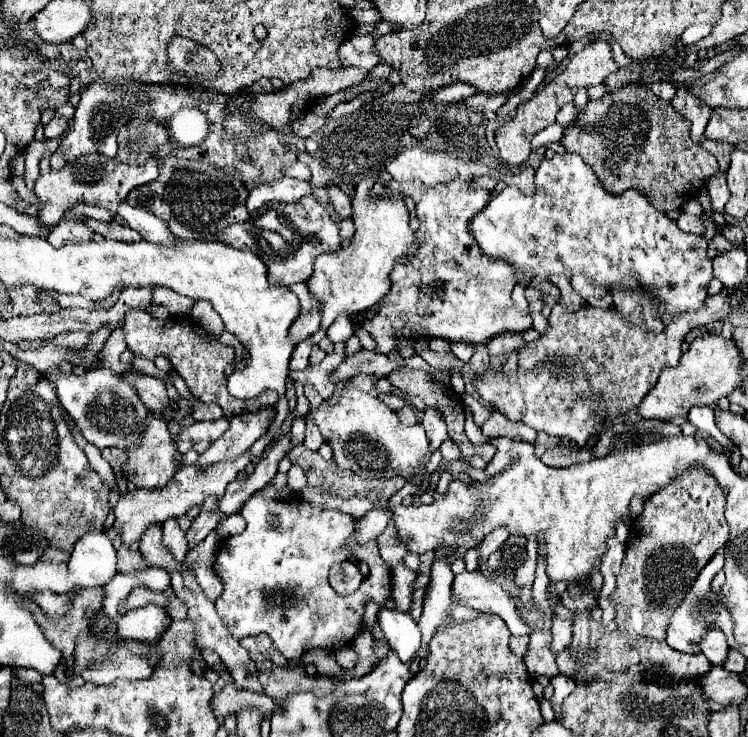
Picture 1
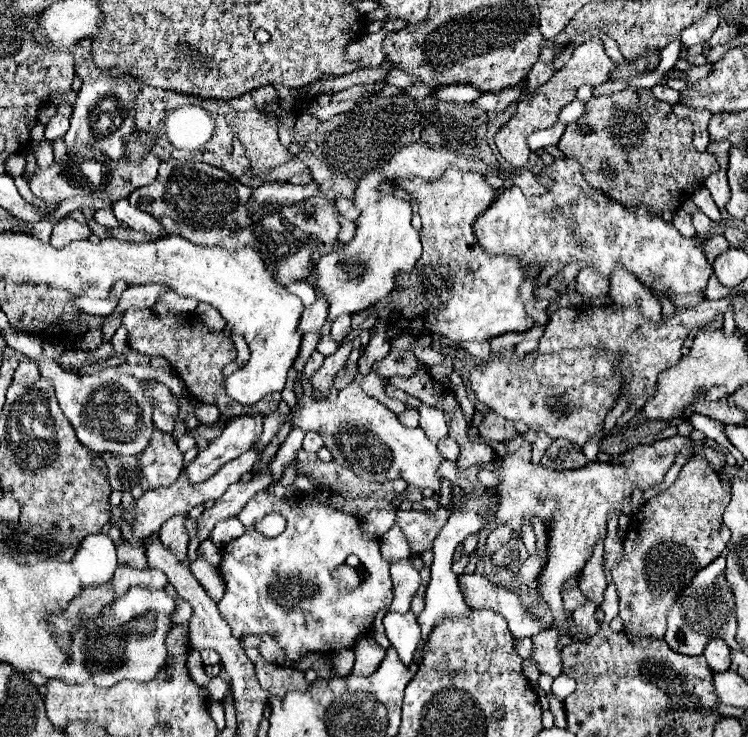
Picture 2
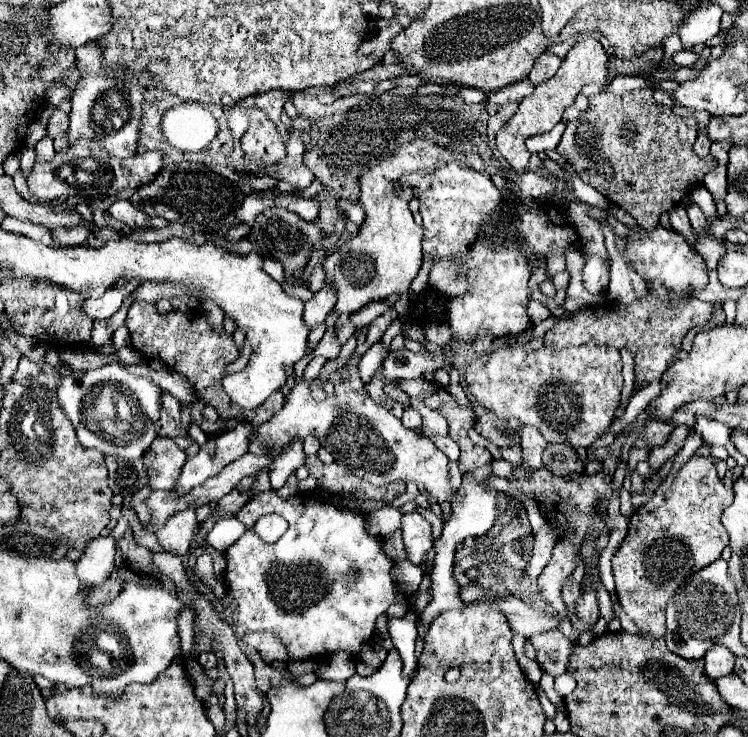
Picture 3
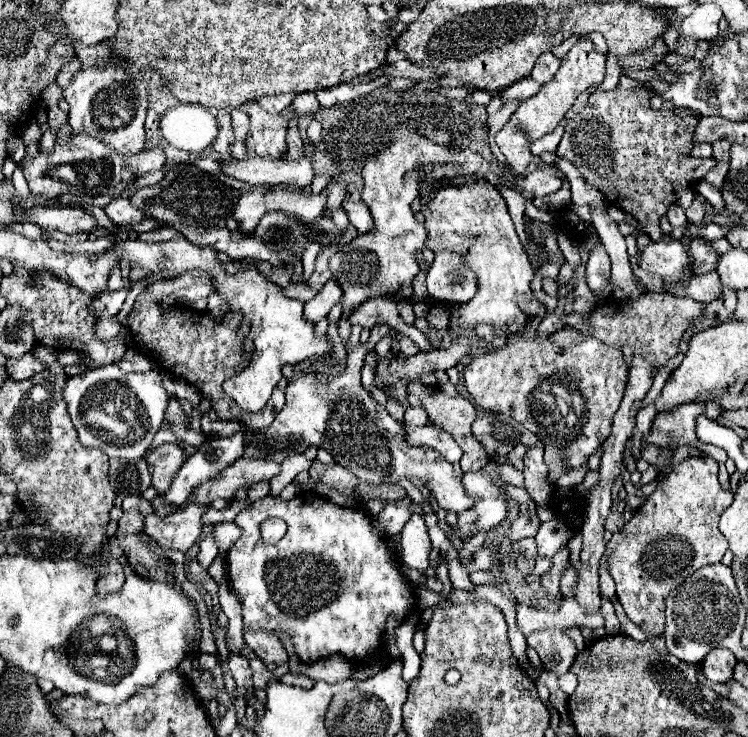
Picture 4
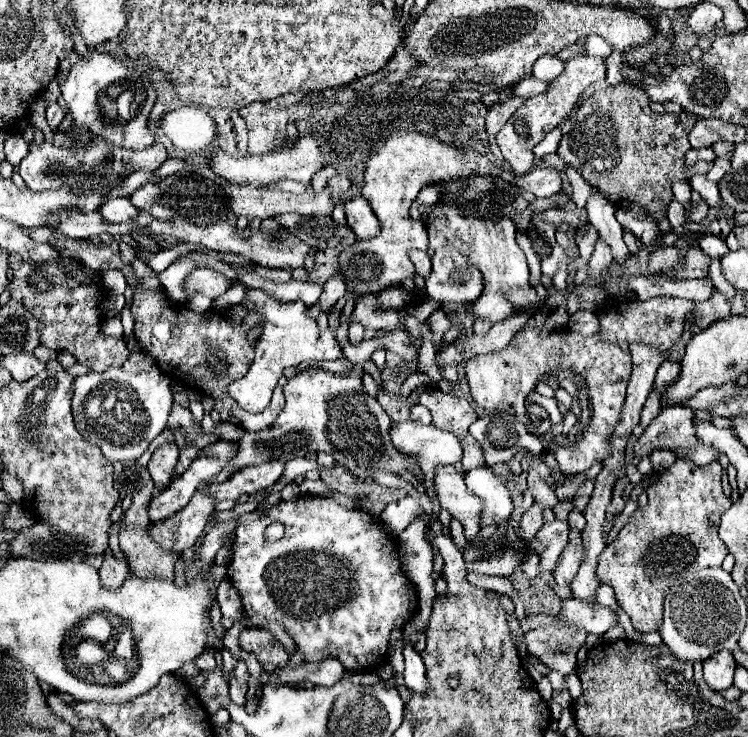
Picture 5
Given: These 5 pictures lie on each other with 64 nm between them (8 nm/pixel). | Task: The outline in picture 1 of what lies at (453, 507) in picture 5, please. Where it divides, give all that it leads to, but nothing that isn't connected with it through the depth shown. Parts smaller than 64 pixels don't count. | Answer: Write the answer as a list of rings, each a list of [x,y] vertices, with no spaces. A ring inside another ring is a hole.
[[[346,388],[338,404],[328,406],[322,402],[318,408],[309,408],[305,421],[311,419],[320,428],[324,440],[334,450],[334,462],[346,470],[354,470],[360,476],[380,480],[392,476],[404,476],[406,480],[424,480],[424,472],[418,474],[420,462],[430,456],[428,438],[424,426],[404,426],[396,418],[396,412],[390,410],[378,398],[360,392],[356,388]]]

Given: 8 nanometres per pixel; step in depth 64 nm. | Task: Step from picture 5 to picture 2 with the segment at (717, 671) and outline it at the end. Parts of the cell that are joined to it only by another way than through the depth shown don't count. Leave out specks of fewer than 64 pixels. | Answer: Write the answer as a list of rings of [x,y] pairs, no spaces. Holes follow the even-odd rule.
[[[712,638],[704,648],[704,656],[712,670],[728,670],[730,666],[730,648],[722,638]]]

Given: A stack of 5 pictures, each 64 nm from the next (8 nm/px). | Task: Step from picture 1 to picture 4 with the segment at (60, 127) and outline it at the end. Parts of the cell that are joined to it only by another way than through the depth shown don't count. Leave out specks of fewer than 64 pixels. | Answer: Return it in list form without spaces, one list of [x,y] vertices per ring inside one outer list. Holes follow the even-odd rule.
[[[54,106],[54,108],[48,110],[48,126],[50,126],[52,132],[58,132],[60,126],[66,124],[66,122],[68,122],[68,114],[62,112],[58,106]]]

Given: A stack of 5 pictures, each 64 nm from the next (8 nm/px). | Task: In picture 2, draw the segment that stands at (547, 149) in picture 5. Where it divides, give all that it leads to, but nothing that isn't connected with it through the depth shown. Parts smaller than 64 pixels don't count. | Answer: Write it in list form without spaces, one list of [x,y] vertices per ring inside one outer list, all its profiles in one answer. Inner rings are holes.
[[[556,122],[552,128],[538,130],[532,136],[528,136],[528,146],[532,150],[540,150],[540,148],[546,148],[546,146],[554,146],[560,140],[562,134],[564,134],[564,124]]]

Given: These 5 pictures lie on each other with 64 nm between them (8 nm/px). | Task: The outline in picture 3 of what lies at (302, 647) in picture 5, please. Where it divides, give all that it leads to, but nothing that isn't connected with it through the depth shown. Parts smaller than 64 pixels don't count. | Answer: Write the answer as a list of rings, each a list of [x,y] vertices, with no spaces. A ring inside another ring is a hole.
[[[268,490],[250,498],[250,502],[236,514],[236,518],[246,526],[246,534],[224,552],[224,578],[228,592],[222,598],[224,616],[226,622],[234,628],[234,634],[244,636],[248,632],[272,632],[282,640],[288,656],[296,660],[306,660],[316,654],[330,654],[338,650],[358,654],[362,644],[372,640],[376,618],[384,614],[390,604],[400,600],[398,586],[390,576],[394,562],[382,552],[380,538],[370,538],[370,534],[366,534],[362,514],[340,510],[334,504],[304,496],[284,500],[276,496],[276,492]],[[266,514],[280,514],[290,524],[286,534],[274,544],[266,544],[254,532],[254,522]],[[344,574],[352,576],[352,584],[346,584]]]

